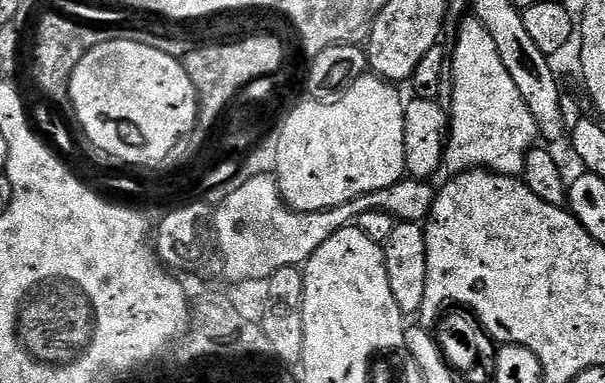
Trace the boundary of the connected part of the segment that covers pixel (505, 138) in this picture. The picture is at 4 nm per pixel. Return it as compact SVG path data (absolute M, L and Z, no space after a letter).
M468 17L461 23L461 28L457 31L457 44L454 45L453 51L451 47L451 87L453 83L453 111L451 107L451 118L449 120L449 129L447 132L447 142L445 144L445 161L444 170L450 176L461 175L465 171L476 171L484 169L493 172L494 175L512 175L521 177L525 174L525 158L527 153L538 142L539 132L537 130L537 122L535 117L531 117L531 109L527 109L527 101L523 101L523 93L519 93L515 81L511 81L511 73L507 73L506 67L503 66L503 57L499 57L499 49L495 49L495 41L491 41L491 33L487 33L487 29L483 29L483 25L476 17Z

